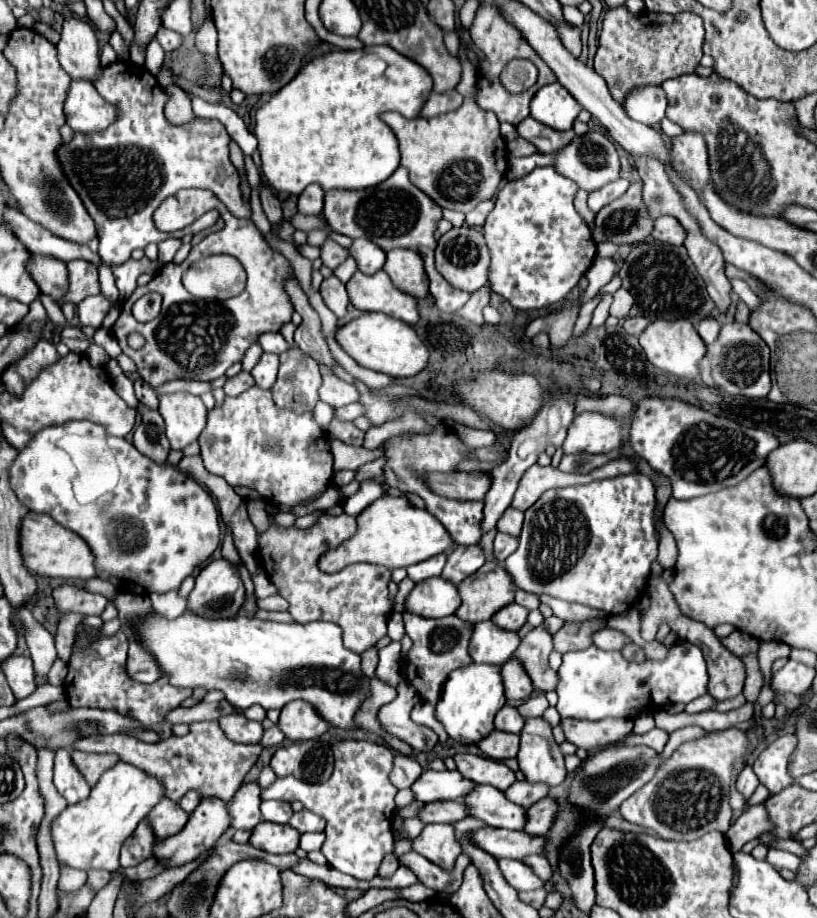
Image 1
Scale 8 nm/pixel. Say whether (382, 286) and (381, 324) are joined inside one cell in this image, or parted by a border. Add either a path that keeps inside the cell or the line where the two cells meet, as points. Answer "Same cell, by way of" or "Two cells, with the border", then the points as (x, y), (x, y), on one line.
Two cells, with the border (364, 312), (385, 313), (386, 315), (391, 315), (396, 319), (400, 319), (400, 321), (405, 321), (406, 323), (409, 323), (410, 325), (414, 326)

